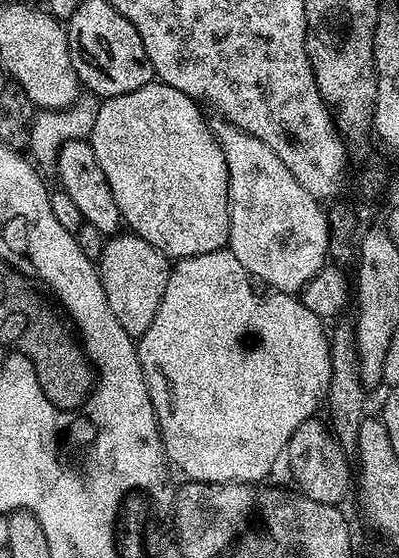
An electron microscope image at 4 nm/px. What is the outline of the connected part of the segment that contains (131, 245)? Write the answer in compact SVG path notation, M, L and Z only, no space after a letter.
M119 231L103 244L102 257L96 264L102 274L104 295L108 295L112 315L116 315L120 327L124 327L130 337L142 337L144 331L152 327L152 319L156 319L160 299L164 299L164 291L168 287L172 265L166 254L152 247L152 243L143 237L129 231Z

